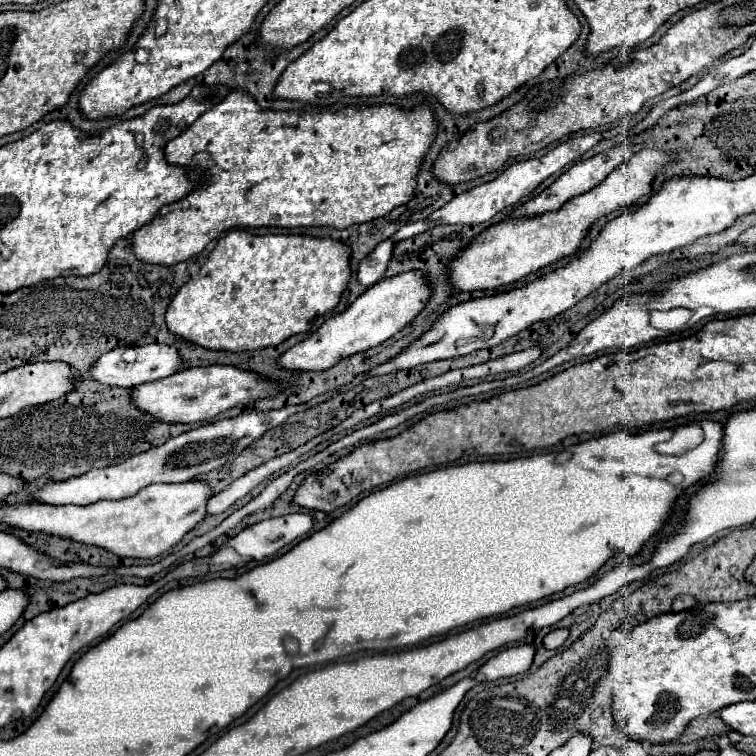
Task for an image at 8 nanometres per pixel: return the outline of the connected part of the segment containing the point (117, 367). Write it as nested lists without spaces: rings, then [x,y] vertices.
[[[142,345],[142,347],[116,347],[112,351],[106,351],[104,355],[100,355],[100,359],[88,369],[86,379],[98,381],[102,385],[116,385],[116,387],[136,387],[140,383],[146,381],[154,381],[154,379],[164,379],[176,371],[188,369],[188,365],[182,363],[178,349],[170,347],[170,345]]]

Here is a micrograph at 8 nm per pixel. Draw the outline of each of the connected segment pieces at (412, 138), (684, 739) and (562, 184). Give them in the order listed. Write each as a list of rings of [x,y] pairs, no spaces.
[[[230,91],[222,103],[200,115],[196,123],[164,147],[170,165],[186,165],[196,153],[208,151],[214,161],[214,171],[208,171],[206,183],[192,189],[184,201],[164,205],[150,223],[132,233],[130,249],[140,261],[166,267],[200,253],[212,239],[234,227],[346,229],[378,219],[410,201],[416,187],[416,173],[434,135],[434,113],[426,105],[412,111],[402,111],[396,105],[374,105],[298,115],[294,111],[262,111],[246,91]]]
[[[702,715],[688,725],[688,729],[676,739],[676,743],[696,743],[702,741],[704,737],[724,735],[724,733],[730,733],[730,727],[724,725],[720,719],[716,719],[716,715]]]
[[[614,147],[606,153],[600,153],[600,155],[594,155],[592,159],[586,159],[586,161],[580,161],[576,165],[572,165],[566,173],[562,173],[548,189],[544,189],[540,195],[536,195],[534,199],[530,199],[528,203],[524,203],[520,209],[516,209],[512,213],[512,217],[520,217],[520,215],[540,215],[542,211],[556,211],[560,209],[568,199],[572,199],[574,195],[580,195],[580,193],[586,193],[590,191],[592,187],[596,187],[598,183],[602,183],[620,163],[624,163],[626,159],[630,159],[634,155],[636,147]]]

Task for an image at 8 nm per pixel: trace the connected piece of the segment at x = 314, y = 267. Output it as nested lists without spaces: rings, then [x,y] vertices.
[[[248,231],[226,233],[194,279],[182,285],[168,305],[168,329],[210,351],[252,351],[280,345],[284,339],[306,333],[316,315],[332,311],[350,281],[350,249],[334,239],[304,235],[250,235]]]

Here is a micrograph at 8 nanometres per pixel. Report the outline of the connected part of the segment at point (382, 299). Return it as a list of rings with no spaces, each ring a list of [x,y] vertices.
[[[408,271],[392,279],[382,279],[366,293],[362,293],[346,311],[328,317],[320,329],[316,329],[304,341],[296,343],[284,355],[280,355],[278,365],[286,371],[326,371],[334,367],[340,359],[366,351],[396,335],[424,309],[428,297],[430,287],[422,271]]]

